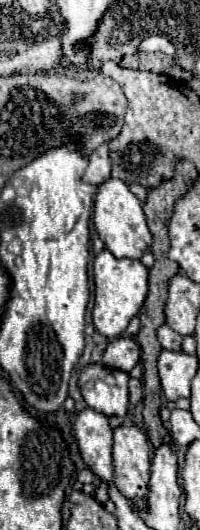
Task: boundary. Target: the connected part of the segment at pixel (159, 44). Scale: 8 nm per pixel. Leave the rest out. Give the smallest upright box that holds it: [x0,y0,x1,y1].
[139,34,175,57]

